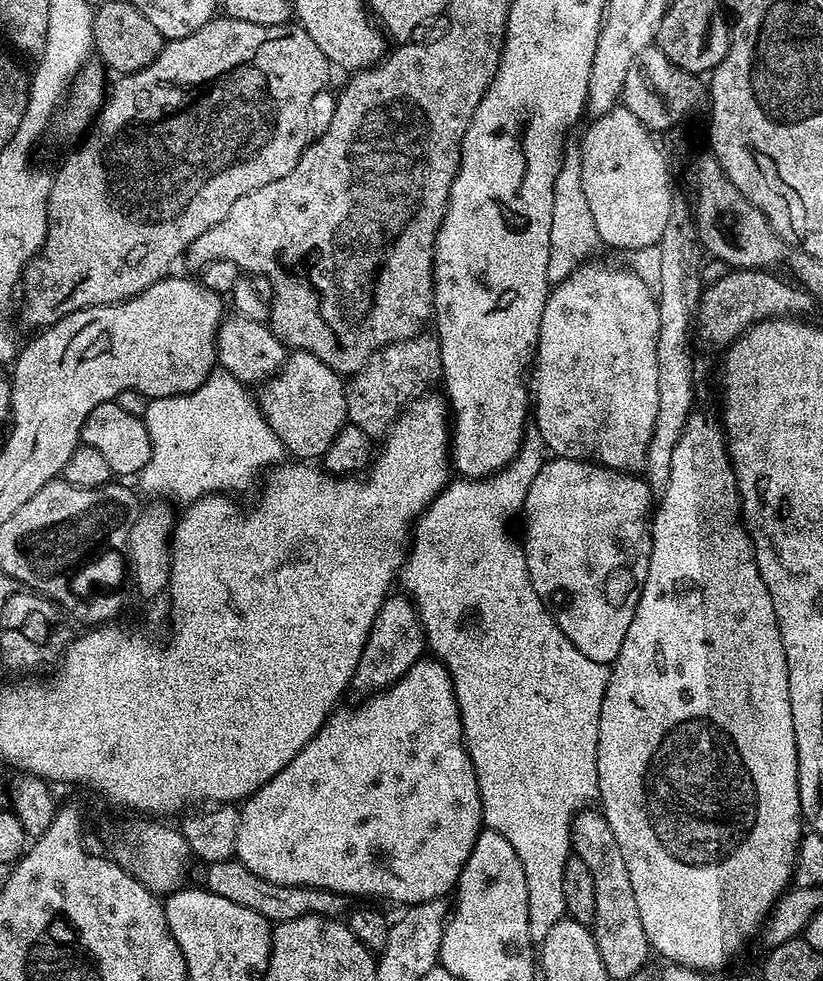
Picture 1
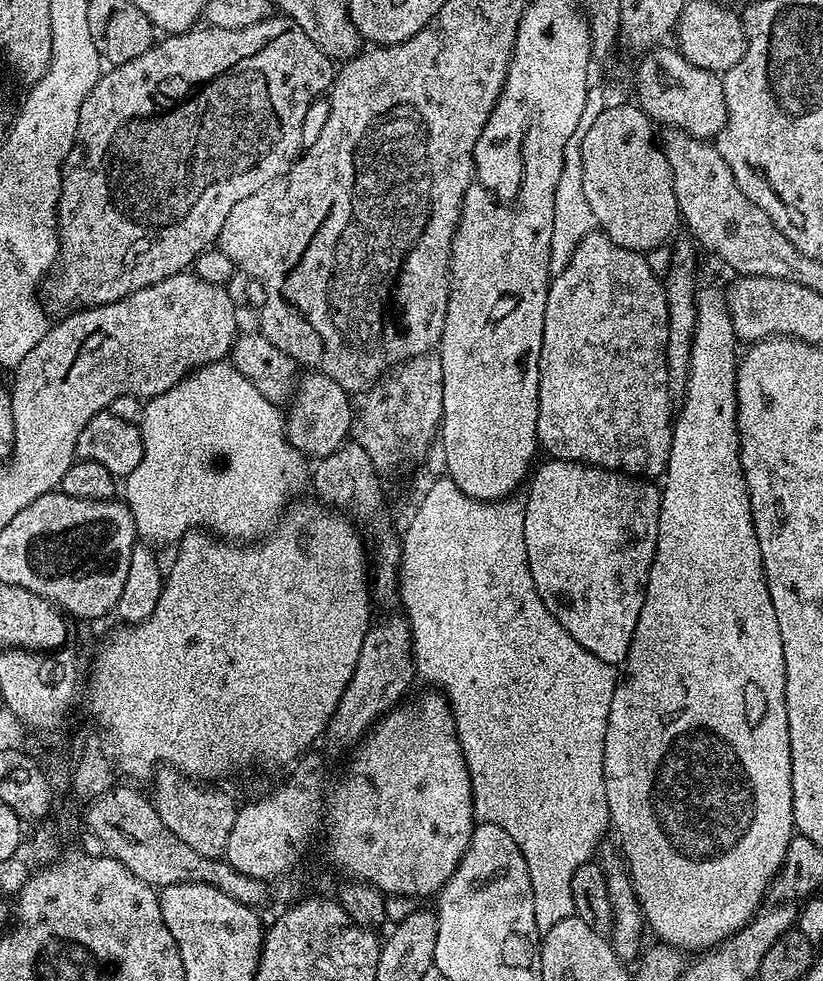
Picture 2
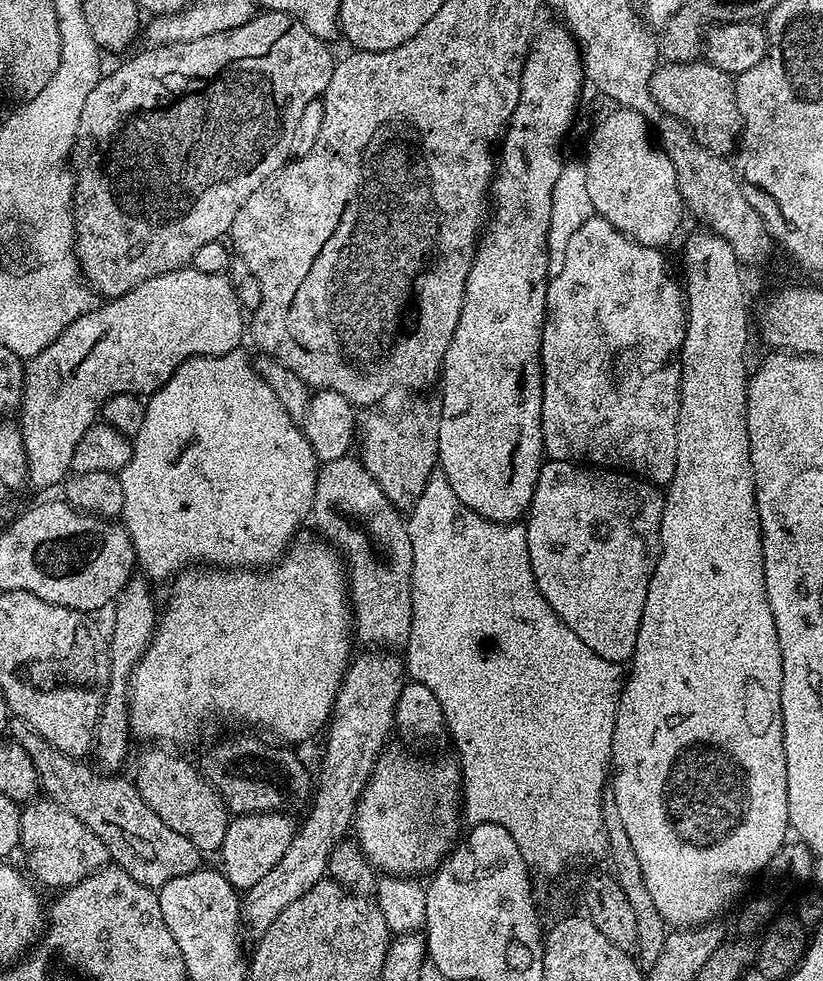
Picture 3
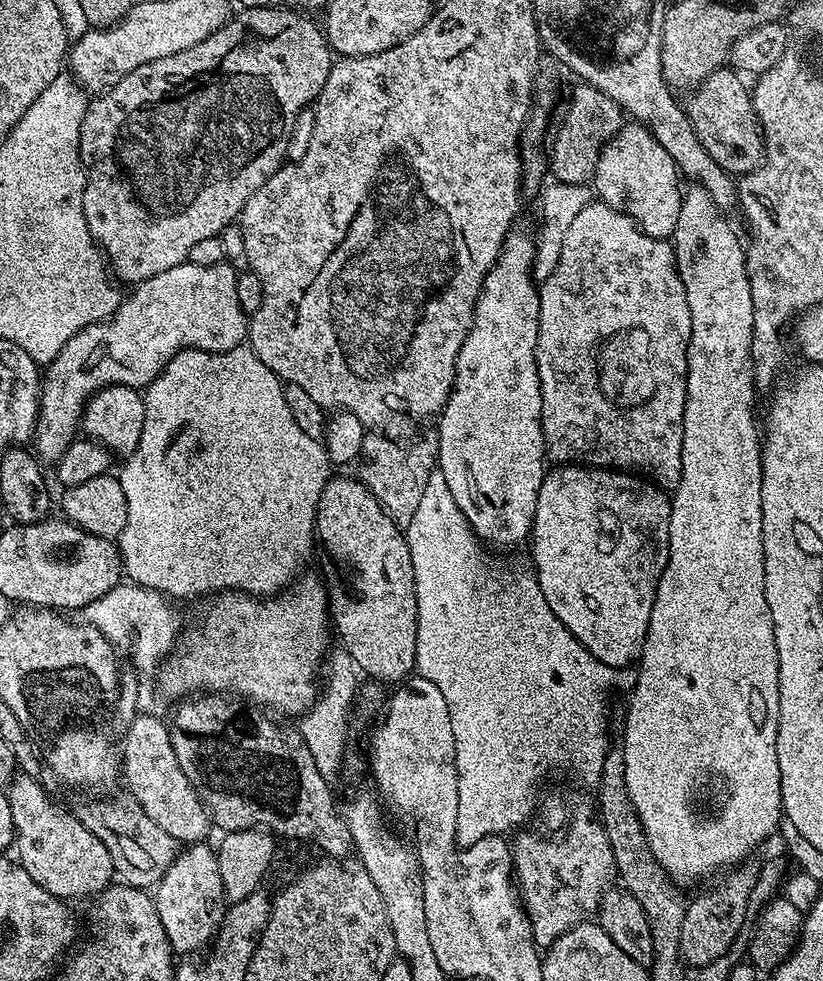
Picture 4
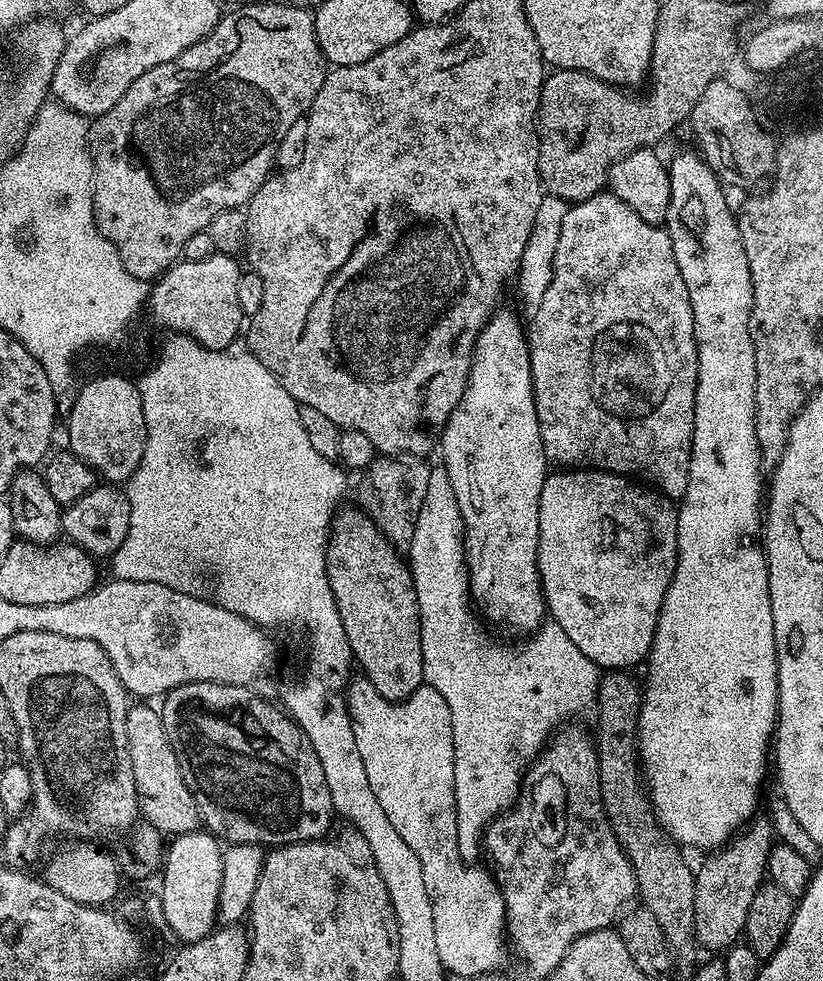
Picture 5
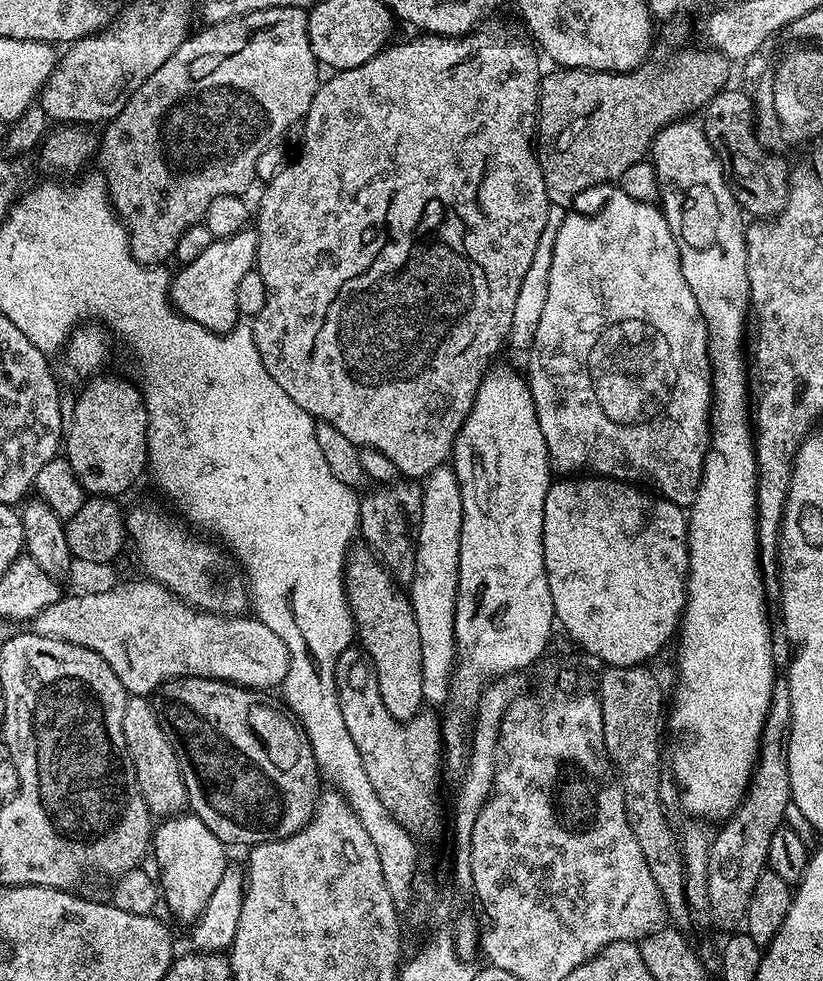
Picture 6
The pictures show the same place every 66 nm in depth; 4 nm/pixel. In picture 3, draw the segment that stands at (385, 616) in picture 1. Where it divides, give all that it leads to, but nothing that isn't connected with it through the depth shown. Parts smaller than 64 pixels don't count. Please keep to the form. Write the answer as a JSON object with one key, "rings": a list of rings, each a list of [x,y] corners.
{"rings":[[[364,650],[351,661],[348,673],[340,683],[332,715],[326,725],[328,741],[324,744],[324,761],[320,764],[320,780],[314,784],[312,809],[304,825],[295,829],[282,862],[254,886],[246,889],[240,906],[240,922],[249,941],[255,942],[270,930],[274,918],[306,894],[319,880],[328,876],[330,854],[336,843],[349,835],[356,803],[376,761],[388,731],[396,724],[396,707],[406,683],[406,664],[392,650]]]}

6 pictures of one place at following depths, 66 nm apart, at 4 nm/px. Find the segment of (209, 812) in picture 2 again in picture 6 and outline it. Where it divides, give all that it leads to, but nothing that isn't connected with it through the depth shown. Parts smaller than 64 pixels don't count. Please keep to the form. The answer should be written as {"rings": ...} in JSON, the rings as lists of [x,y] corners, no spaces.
{"rings":[[[129,695],[126,710],[122,710],[122,734],[126,734],[126,746],[136,771],[138,790],[149,813],[156,818],[183,813],[188,802],[188,791],[182,778],[178,754],[174,754],[174,746],[170,738],[166,738],[149,697]]]}

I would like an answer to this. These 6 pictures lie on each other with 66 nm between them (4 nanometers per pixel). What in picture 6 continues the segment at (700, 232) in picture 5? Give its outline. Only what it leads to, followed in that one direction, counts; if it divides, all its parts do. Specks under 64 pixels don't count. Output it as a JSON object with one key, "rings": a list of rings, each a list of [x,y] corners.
{"rings":[[[681,118],[668,125],[656,136],[656,142],[650,149],[650,163],[656,170],[658,186],[660,187],[659,203],[670,230],[674,234],[674,242],[678,242],[678,254],[682,262],[682,274],[698,302],[698,310],[702,310],[702,318],[708,331],[708,357],[712,363],[712,411],[710,413],[710,447],[704,459],[704,473],[700,479],[700,489],[690,506],[688,517],[688,590],[684,598],[684,615],[680,618],[678,639],[676,644],[676,693],[672,696],[672,713],[666,716],[666,728],[676,732],[672,740],[672,771],[670,776],[675,780],[680,791],[679,807],[688,811],[690,817],[700,822],[723,822],[744,802],[744,791],[752,780],[756,766],[756,757],[760,755],[760,735],[764,729],[764,719],[768,716],[768,707],[772,701],[774,681],[777,679],[776,668],[772,665],[772,628],[768,625],[768,604],[764,601],[765,577],[760,567],[760,550],[756,543],[756,449],[754,447],[754,428],[750,423],[750,406],[748,410],[748,368],[744,365],[744,323],[750,320],[750,301],[752,295],[748,289],[748,259],[746,250],[748,244],[744,241],[746,231],[746,216],[727,176],[724,166],[708,135],[704,132],[703,123],[692,118]]]}

